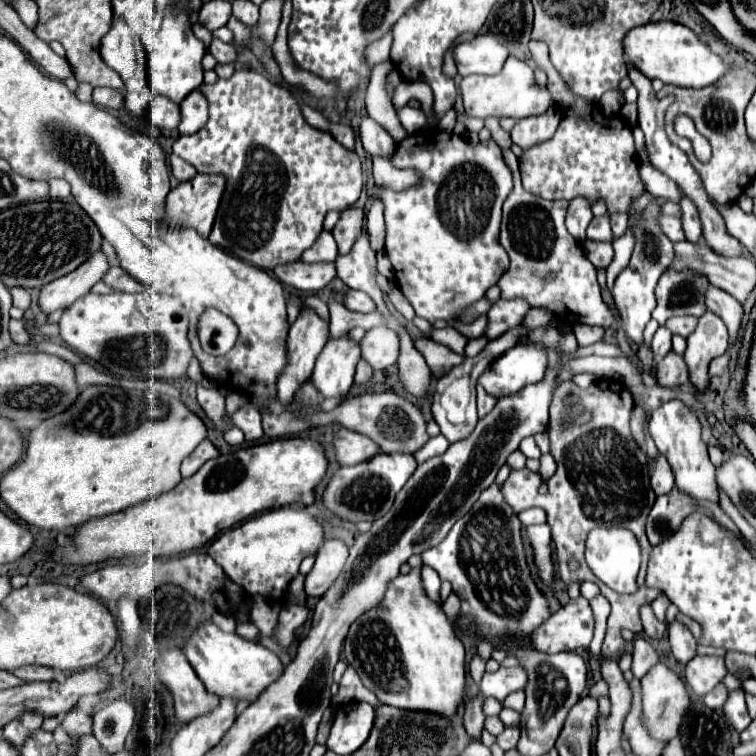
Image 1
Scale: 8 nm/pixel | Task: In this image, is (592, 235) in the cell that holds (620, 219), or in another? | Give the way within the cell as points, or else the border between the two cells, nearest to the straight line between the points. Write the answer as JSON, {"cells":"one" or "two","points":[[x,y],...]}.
{"cells":"two","points":[[608,214],[611,229],[614,233],[614,238]]}

